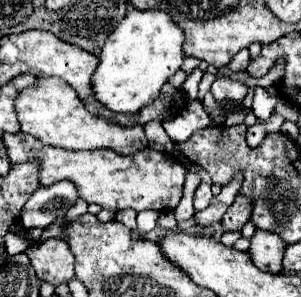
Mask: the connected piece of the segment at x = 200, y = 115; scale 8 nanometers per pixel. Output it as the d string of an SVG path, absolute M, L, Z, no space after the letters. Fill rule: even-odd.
M196 99L196 101L188 101L184 105L184 109L174 119L164 121L162 127L172 141L182 143L182 141L188 141L194 131L208 127L210 121L212 121L212 117L204 111L202 101Z

